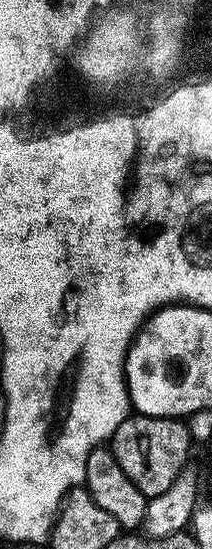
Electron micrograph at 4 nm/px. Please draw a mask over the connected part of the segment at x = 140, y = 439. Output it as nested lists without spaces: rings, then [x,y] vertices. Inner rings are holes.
[[[128,414],[117,426],[109,441],[115,461],[129,474],[133,486],[147,497],[165,494],[188,467],[187,455],[193,449],[191,432],[182,419],[174,416],[140,416]],[[187,464],[187,465],[186,465]]]

